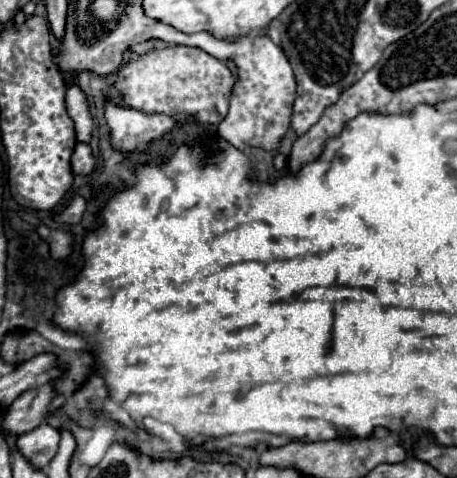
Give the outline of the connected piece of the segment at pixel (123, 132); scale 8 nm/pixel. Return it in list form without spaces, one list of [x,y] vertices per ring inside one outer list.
[[[106,103],[106,117],[110,127],[110,145],[120,153],[146,153],[154,141],[164,139],[176,129],[168,115],[144,115],[136,109],[114,107]]]

